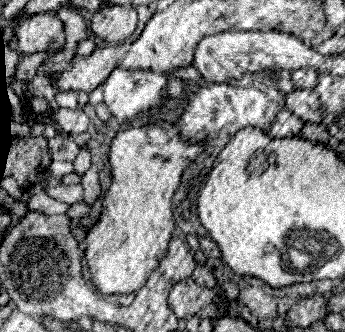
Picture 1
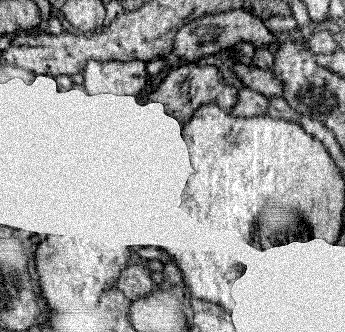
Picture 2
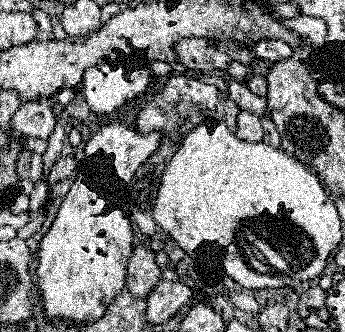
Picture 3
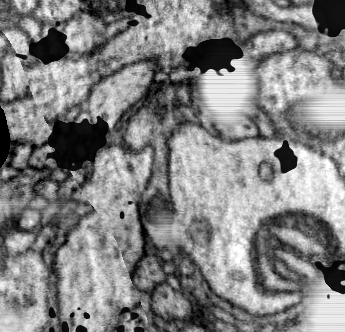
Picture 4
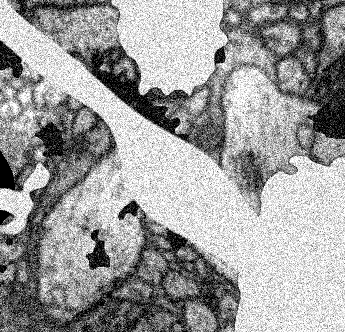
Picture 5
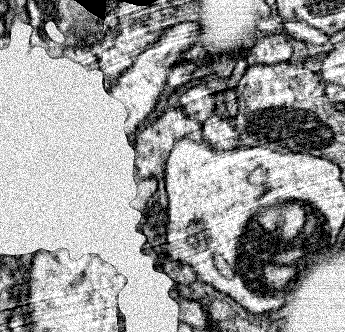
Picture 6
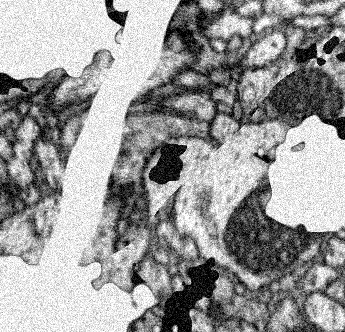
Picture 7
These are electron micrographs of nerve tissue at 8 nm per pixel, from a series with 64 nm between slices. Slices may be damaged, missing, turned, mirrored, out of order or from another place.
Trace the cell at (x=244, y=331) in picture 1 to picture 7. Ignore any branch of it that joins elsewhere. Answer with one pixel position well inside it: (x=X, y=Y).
(x=200, y=325)

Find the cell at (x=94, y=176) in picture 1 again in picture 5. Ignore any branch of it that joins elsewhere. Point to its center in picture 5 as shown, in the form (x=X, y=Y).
(x=99, y=139)

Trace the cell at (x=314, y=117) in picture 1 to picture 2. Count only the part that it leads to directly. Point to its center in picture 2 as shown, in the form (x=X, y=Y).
(x=263, y=81)

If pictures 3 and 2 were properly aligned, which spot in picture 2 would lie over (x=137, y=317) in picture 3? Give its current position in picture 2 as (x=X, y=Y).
(x=123, y=317)

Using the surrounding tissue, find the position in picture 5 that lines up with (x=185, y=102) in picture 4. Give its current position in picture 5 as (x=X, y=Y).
(x=257, y=47)

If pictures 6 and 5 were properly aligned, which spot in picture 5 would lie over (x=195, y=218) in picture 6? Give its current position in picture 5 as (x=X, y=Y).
(x=247, y=150)

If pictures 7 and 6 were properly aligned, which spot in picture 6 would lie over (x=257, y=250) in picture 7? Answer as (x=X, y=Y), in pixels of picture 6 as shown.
(x=262, y=277)

